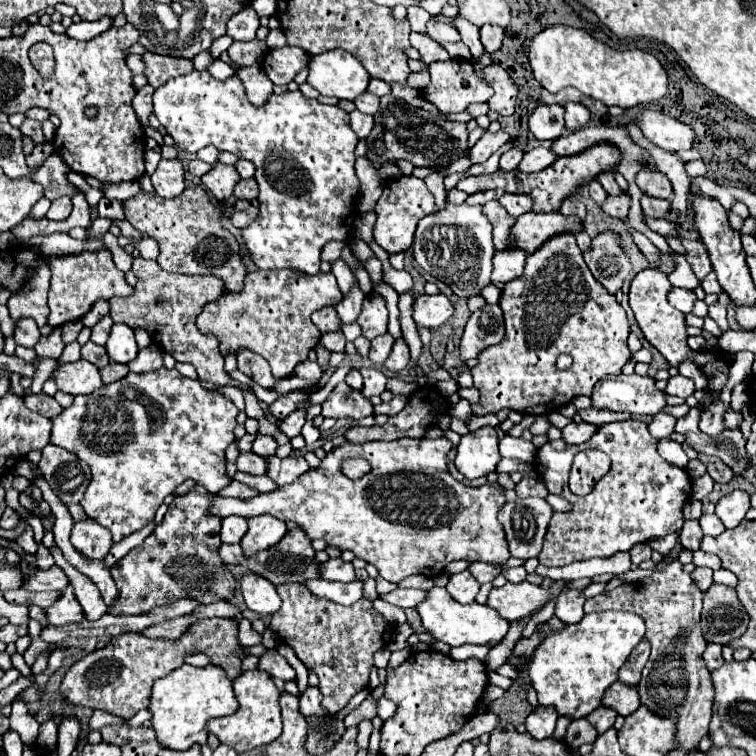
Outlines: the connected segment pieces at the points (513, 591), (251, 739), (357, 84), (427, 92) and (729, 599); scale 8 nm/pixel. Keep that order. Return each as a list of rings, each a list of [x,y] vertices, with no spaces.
[[[560,579],[560,581],[554,581],[548,589],[532,585],[528,581],[520,585],[506,583],[504,587],[490,591],[488,605],[496,609],[506,621],[516,621],[540,611],[546,603],[556,599],[568,583],[570,580]]]
[[[258,669],[246,671],[234,679],[234,693],[240,703],[240,709],[230,717],[210,719],[208,731],[214,733],[220,739],[220,743],[232,747],[236,753],[244,753],[260,745],[272,743],[282,733],[282,719],[280,719],[280,705],[278,705],[280,691],[276,689],[272,677]]]
[[[332,49],[310,59],[308,83],[320,95],[354,101],[366,91],[368,81],[368,71],[344,49]]]
[[[446,59],[446,61],[430,63],[430,79],[432,81],[422,89],[422,95],[443,114],[466,111],[470,103],[484,103],[492,97],[490,83],[486,83],[476,73],[474,65],[464,59]]]
[[[712,585],[704,593],[702,633],[708,643],[728,643],[746,633],[748,613],[732,587]]]

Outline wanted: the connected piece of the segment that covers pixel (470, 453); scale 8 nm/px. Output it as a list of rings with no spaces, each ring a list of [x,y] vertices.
[[[482,427],[462,437],[456,455],[456,467],[466,479],[478,479],[496,471],[498,461],[498,435],[494,427]]]

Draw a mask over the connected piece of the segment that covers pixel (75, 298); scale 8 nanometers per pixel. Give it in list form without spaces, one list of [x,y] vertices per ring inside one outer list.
[[[108,249],[52,257],[50,269],[52,269],[52,281],[50,281],[50,291],[48,291],[48,305],[50,305],[48,325],[52,325],[52,327],[60,327],[68,321],[78,321],[80,317],[84,317],[90,311],[90,307],[98,299],[130,295],[134,291],[126,283],[124,273],[116,269],[116,265],[112,261],[112,253]]]

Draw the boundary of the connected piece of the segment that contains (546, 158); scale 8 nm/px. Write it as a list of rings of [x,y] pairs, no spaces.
[[[544,147],[530,149],[524,153],[524,159],[518,165],[518,171],[526,171],[526,173],[542,171],[544,167],[550,167],[554,161],[556,161],[556,155],[550,149],[544,149]]]

